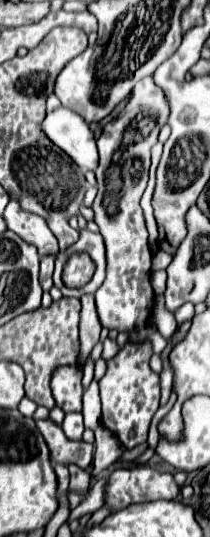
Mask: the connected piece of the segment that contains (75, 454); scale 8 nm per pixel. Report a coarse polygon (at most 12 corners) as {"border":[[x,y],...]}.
{"border":[[36,420],[50,460],[90,468],[94,446],[72,442],[52,420]]}

